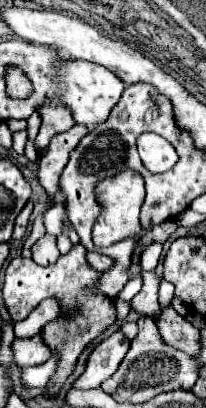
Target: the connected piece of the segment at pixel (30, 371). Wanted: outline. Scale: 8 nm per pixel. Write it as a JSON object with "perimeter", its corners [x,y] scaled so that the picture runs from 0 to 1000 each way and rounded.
{"perimeter":[[[248,870],[248,880],[209,895],[180,895],[180,900],[112,900],[102,904],[102,944],[121,953],[160,953],[160,949],[189,949],[209,953],[218,939],[238,934],[238,924],[257,919],[277,900],[277,875]]]}

